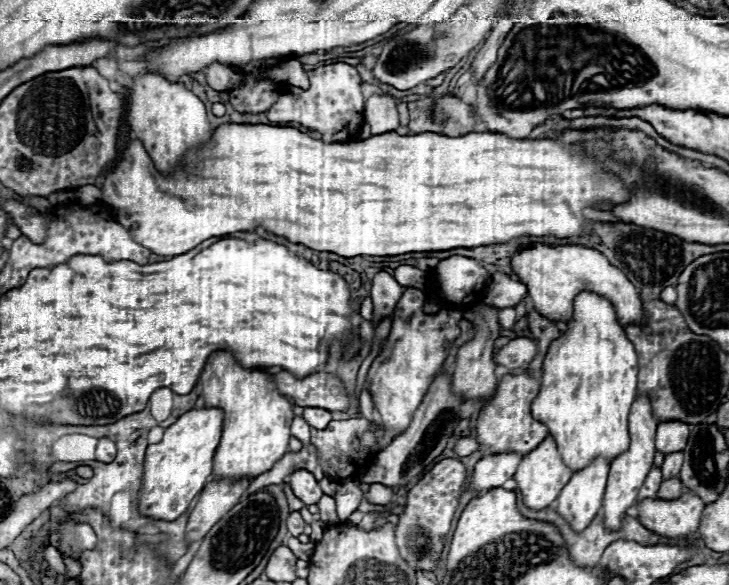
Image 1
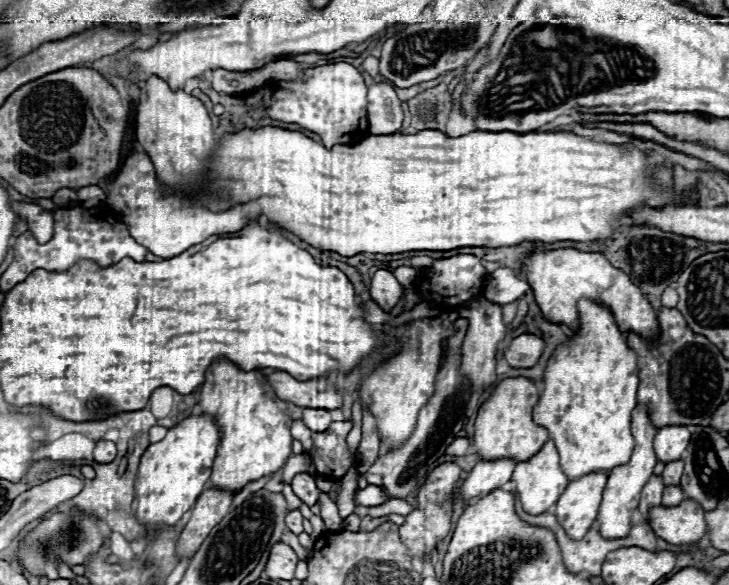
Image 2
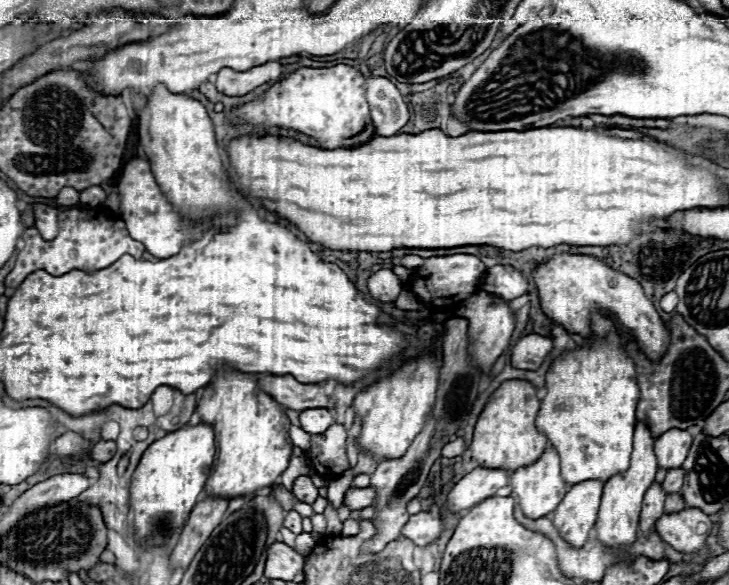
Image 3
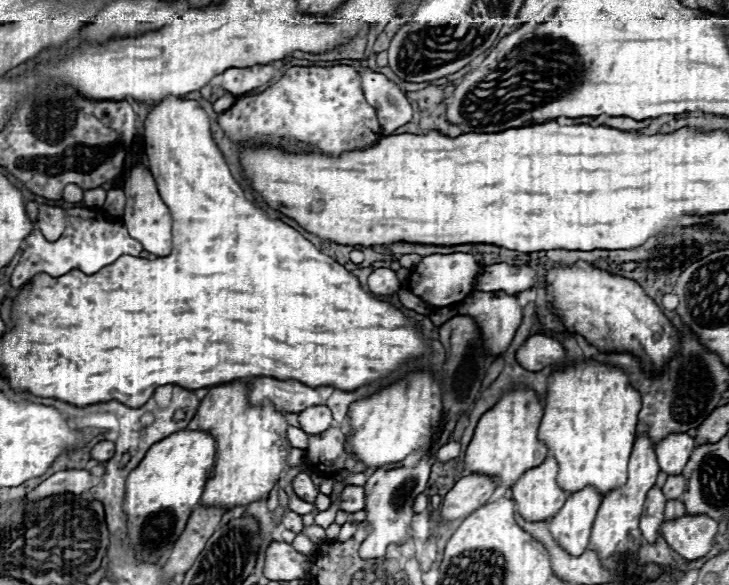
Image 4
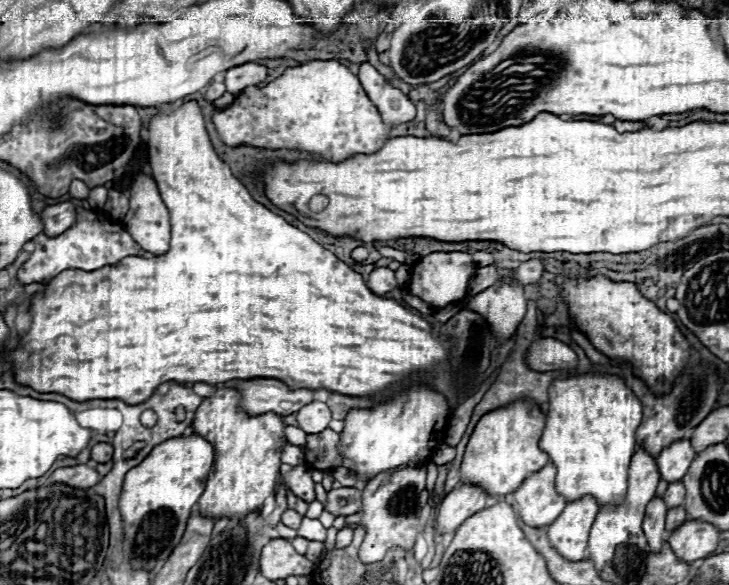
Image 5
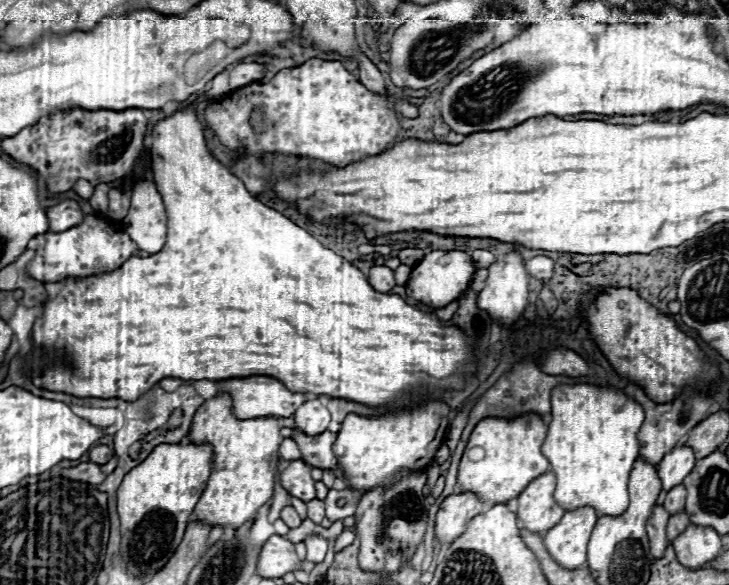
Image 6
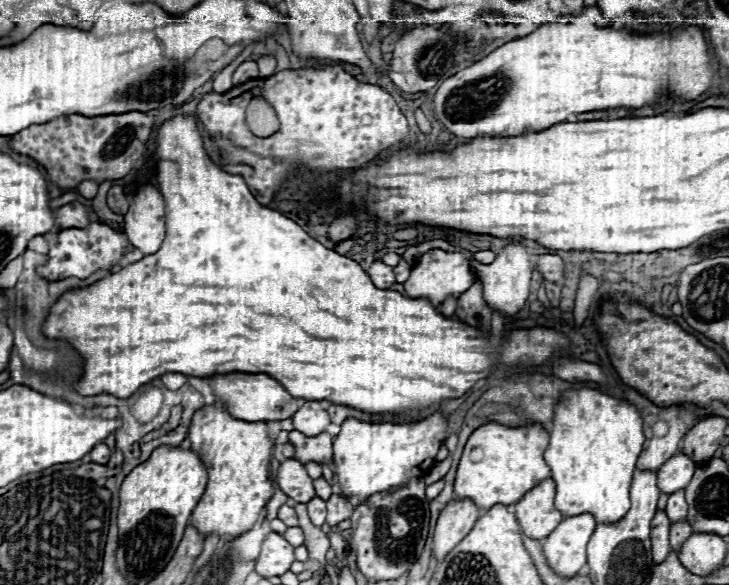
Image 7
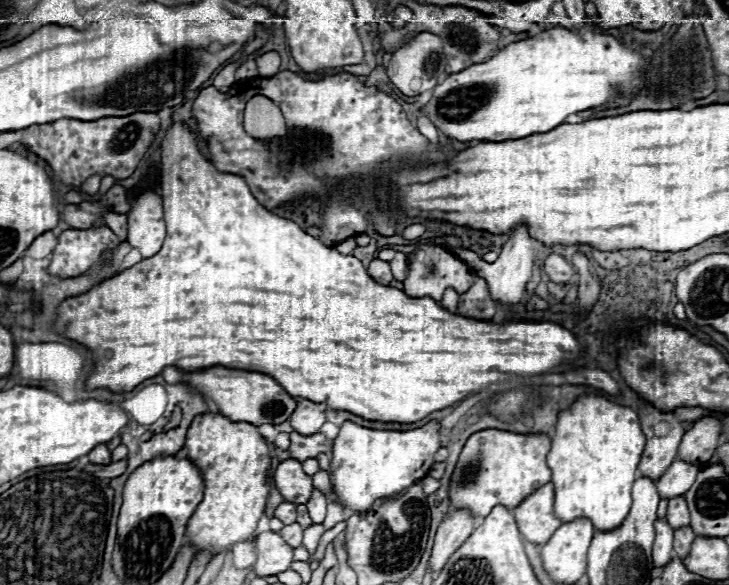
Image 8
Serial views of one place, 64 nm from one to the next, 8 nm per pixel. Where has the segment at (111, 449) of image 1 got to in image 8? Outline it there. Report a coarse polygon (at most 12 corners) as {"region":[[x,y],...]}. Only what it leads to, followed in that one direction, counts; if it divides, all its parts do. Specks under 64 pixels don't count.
{"region":[[98,444],[88,454],[92,464],[108,464],[110,450]]}

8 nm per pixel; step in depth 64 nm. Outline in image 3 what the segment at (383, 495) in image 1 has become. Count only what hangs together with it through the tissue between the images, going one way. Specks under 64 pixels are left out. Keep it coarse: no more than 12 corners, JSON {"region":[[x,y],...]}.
{"region":[[354,488],[344,496],[350,510],[362,510],[374,502],[372,488]]}

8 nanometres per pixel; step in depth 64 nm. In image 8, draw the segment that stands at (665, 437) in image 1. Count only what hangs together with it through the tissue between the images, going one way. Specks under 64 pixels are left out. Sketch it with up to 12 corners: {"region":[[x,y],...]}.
{"region":[[674,460],[656,482],[660,498],[684,496],[700,468]]}

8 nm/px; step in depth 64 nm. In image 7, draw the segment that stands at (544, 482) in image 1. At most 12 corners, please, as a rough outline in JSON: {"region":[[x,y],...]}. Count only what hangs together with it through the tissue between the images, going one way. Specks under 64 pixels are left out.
{"region":[[554,480],[526,492],[516,518],[544,540],[564,518],[554,508]]}

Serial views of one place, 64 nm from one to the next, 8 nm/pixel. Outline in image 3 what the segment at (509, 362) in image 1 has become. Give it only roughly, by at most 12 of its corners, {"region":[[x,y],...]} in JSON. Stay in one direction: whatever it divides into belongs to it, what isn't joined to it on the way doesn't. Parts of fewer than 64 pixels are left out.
{"region":[[528,334],[512,348],[512,366],[538,370],[554,342]]}

